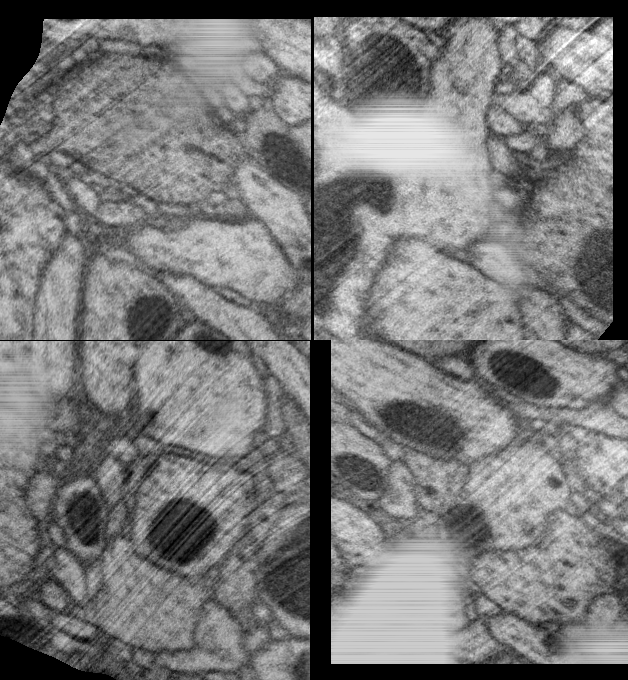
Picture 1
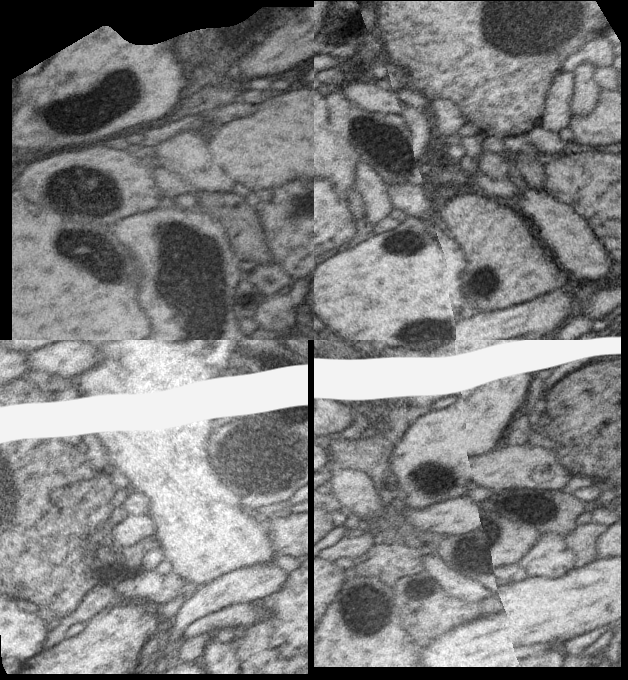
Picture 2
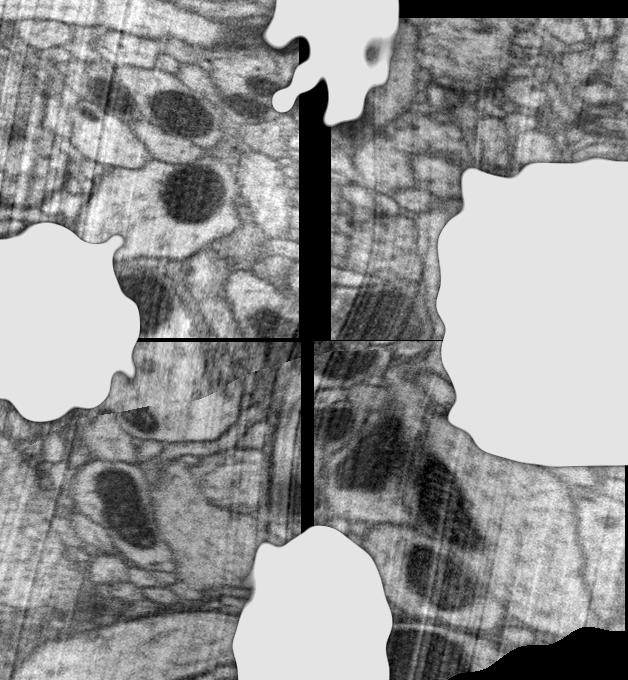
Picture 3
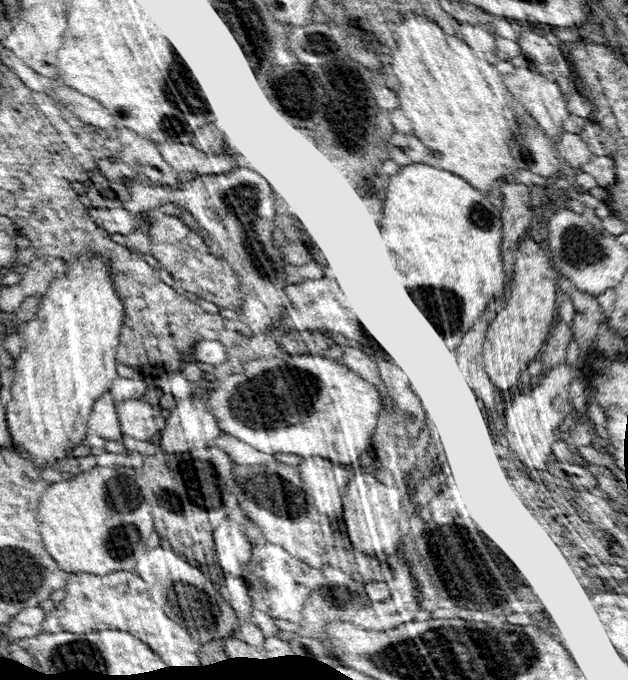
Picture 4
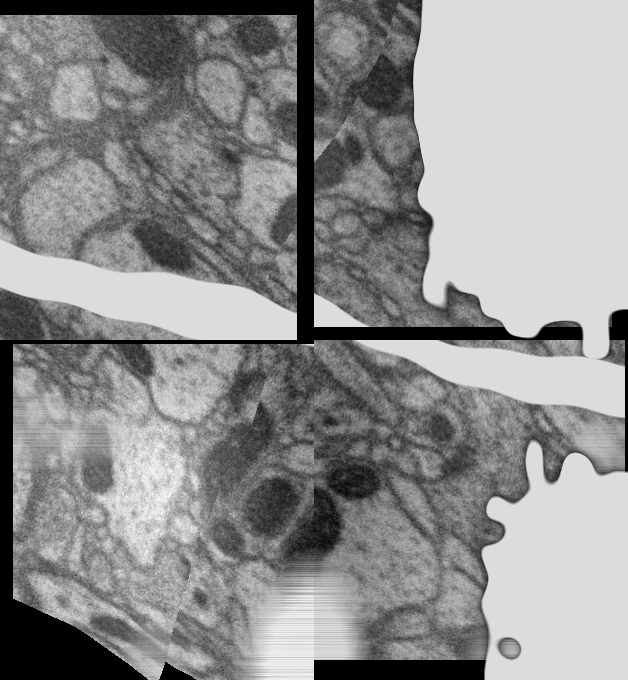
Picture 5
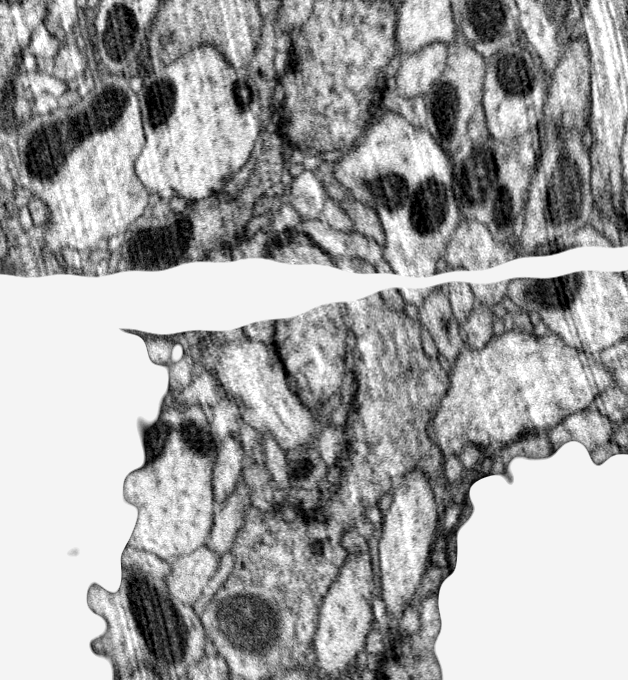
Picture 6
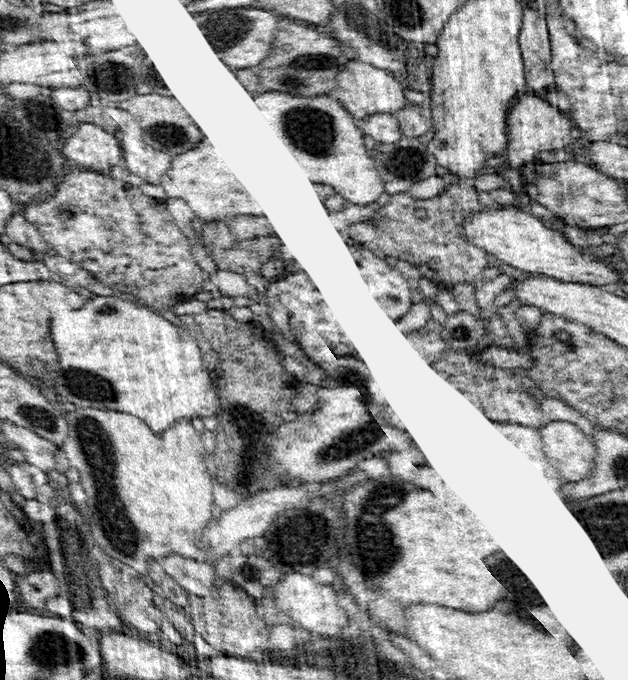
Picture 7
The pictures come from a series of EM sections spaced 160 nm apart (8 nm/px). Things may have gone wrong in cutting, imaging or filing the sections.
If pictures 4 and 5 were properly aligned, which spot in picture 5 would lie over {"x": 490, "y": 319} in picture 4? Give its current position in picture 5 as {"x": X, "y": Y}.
{"x": 109, "y": 234}

